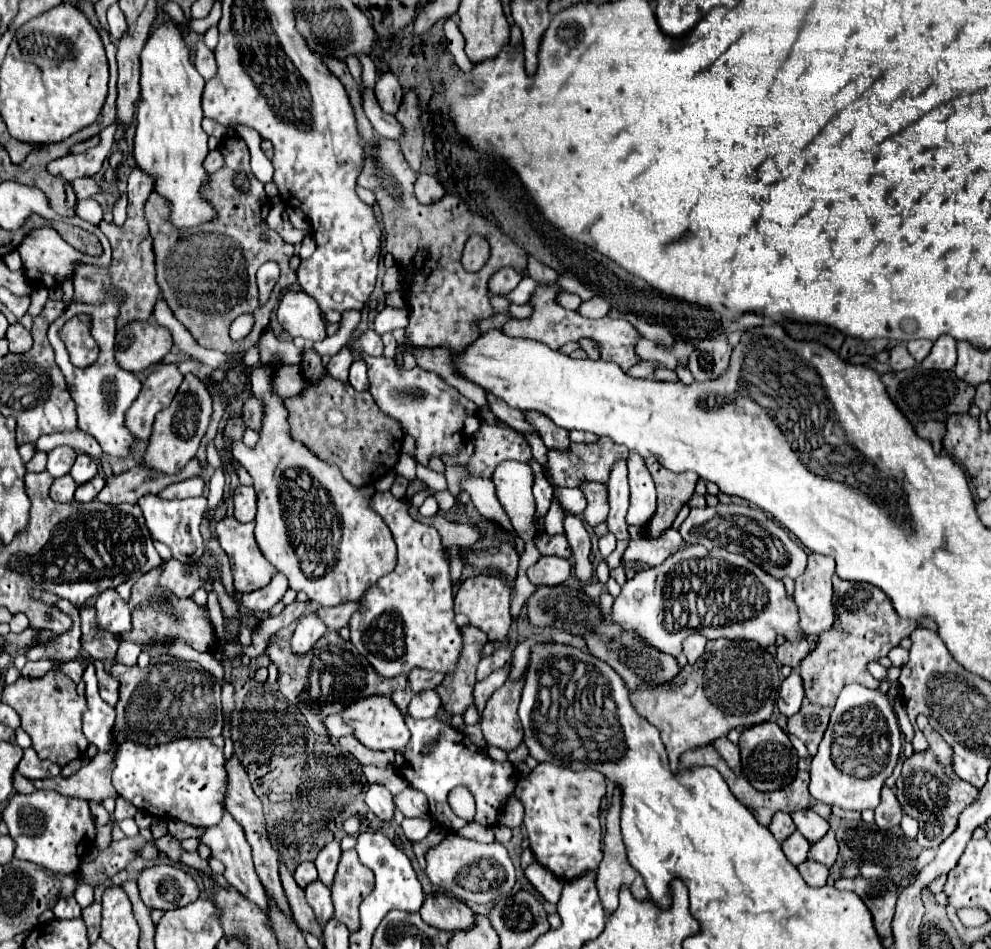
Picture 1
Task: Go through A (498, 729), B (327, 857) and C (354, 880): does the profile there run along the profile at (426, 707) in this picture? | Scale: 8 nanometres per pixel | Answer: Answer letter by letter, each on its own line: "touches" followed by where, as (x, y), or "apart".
A: apart
B: apart
C: apart

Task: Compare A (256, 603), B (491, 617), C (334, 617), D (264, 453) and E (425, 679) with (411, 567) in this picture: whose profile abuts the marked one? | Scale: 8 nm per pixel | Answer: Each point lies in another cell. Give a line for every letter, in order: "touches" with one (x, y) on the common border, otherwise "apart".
A: apart
B: touches (453, 605)
C: touches (353, 613)
D: touches (393, 540)
E: touches (427, 670)

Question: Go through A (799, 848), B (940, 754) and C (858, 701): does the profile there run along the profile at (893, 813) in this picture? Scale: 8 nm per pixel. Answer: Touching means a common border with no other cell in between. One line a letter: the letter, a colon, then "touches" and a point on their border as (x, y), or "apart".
A: apart
B: touches (898, 801)
C: touches (880, 798)

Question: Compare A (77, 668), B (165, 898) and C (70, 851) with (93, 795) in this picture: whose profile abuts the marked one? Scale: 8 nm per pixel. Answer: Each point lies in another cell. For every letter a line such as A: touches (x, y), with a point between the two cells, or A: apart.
A: apart
B: apart
C: touches (53, 790)

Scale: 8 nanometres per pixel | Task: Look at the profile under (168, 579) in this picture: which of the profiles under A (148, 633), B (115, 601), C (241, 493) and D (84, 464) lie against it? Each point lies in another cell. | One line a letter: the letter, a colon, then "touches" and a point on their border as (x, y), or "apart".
A: touches (166, 591)
B: apart
C: apart
D: apart

